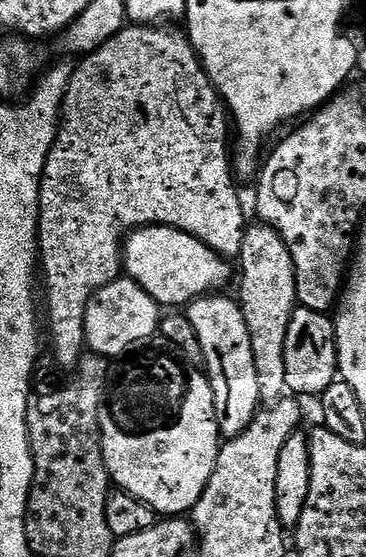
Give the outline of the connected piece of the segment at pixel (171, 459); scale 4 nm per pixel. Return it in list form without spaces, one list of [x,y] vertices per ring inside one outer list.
[[[200,366],[193,370],[185,419],[181,419],[177,431],[161,431],[161,435],[149,435],[149,439],[125,439],[125,435],[117,435],[109,415],[100,412],[99,421],[105,468],[120,490],[131,493],[131,497],[143,501],[161,517],[181,517],[192,512],[199,497],[203,497],[203,489],[207,489],[207,481],[211,481],[223,442],[209,376]]]

